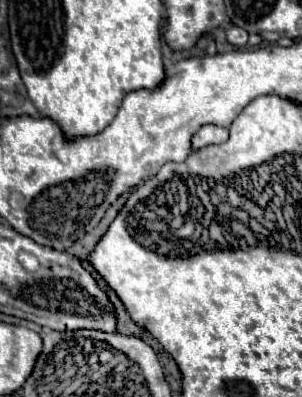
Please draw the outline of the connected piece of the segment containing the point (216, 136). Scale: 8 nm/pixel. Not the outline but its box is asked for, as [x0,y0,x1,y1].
[193,125,229,149]

